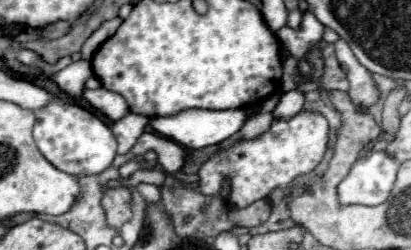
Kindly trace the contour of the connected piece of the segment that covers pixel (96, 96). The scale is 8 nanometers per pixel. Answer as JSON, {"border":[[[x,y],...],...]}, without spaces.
{"border":[[[100,87],[100,89],[84,89],[84,99],[94,109],[98,109],[106,117],[110,117],[112,121],[118,121],[128,113],[128,105],[126,105],[124,97],[114,93],[114,91],[108,91],[104,87]]]}

